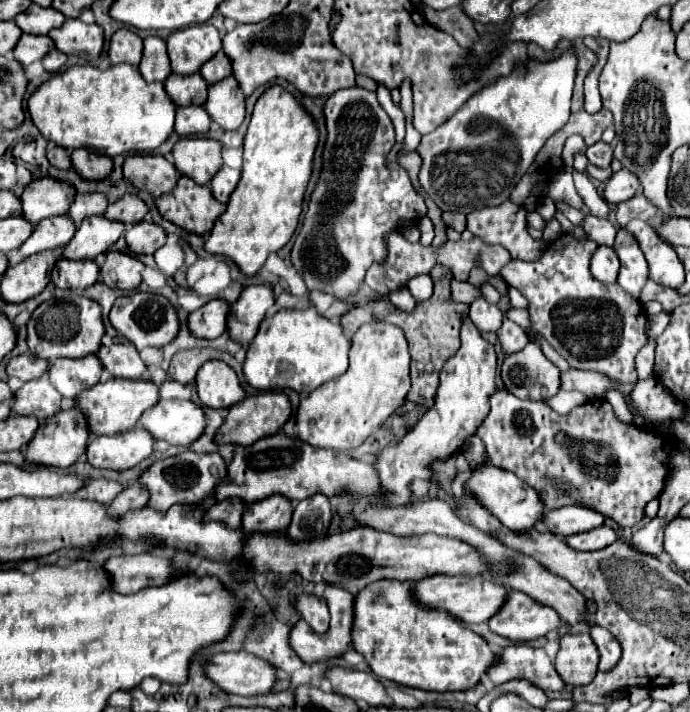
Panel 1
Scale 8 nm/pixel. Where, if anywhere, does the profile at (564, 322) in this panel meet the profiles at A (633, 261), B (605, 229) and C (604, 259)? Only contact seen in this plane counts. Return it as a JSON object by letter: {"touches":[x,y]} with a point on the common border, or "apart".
{"A":{"touches":[627,293]},"B":{"touches":[593,240]},"C":{"touches":[593,275]}}

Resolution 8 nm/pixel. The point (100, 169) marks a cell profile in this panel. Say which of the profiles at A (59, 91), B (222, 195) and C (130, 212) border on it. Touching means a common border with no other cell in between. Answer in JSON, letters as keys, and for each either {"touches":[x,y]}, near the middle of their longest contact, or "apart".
{"A":{"touches":[92,152]},"B":"apart","C":"apart"}

